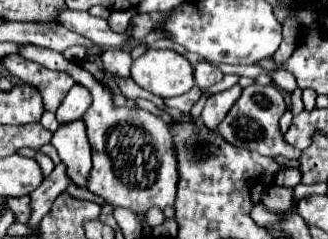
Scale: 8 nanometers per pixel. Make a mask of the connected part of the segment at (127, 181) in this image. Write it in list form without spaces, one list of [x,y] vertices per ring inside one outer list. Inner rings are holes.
[[[25,44],[21,48],[21,56],[25,60],[37,62],[43,68],[71,74],[75,82],[87,86],[89,92],[93,94],[93,104],[87,110],[87,116],[83,116],[89,130],[87,134],[89,134],[91,154],[93,154],[93,168],[87,178],[89,192],[103,196],[111,206],[131,208],[139,220],[153,206],[157,208],[173,206],[175,190],[179,182],[179,170],[177,170],[171,130],[159,116],[143,108],[115,106],[113,94],[105,84],[97,82],[79,64],[65,60],[55,50],[41,48],[35,44]]]

